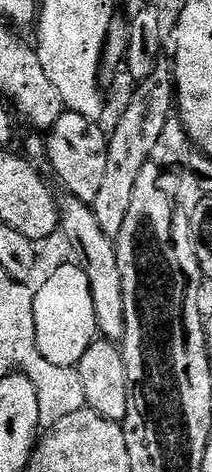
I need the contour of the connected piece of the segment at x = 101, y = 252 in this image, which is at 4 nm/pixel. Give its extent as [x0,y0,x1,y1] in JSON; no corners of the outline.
[59,196,127,340]

